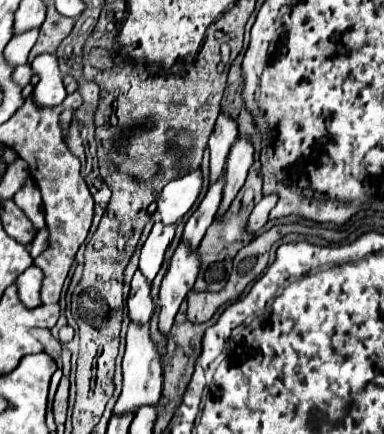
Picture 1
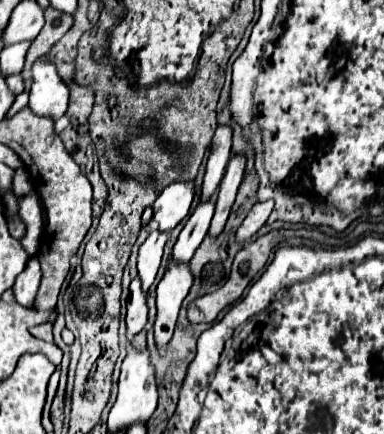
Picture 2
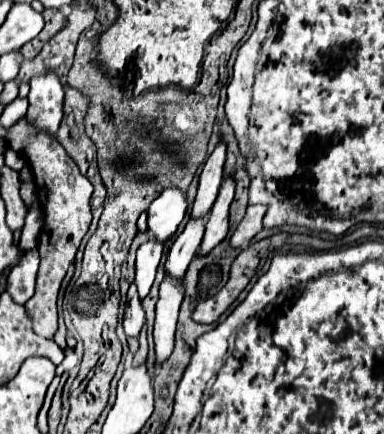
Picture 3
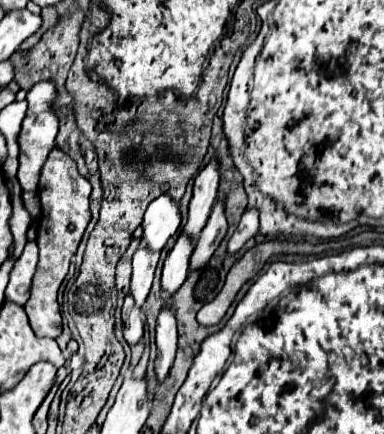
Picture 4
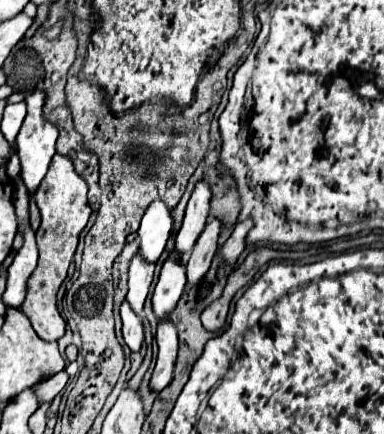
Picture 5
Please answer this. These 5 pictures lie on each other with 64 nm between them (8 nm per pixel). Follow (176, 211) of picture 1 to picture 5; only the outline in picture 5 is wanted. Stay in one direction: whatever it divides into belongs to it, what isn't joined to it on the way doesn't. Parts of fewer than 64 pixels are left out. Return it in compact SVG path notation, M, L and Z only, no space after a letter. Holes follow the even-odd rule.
M152 202L148 210L142 216L142 224L138 228L138 252L148 260L148 264L154 264L170 236L172 230L172 216L164 202Z

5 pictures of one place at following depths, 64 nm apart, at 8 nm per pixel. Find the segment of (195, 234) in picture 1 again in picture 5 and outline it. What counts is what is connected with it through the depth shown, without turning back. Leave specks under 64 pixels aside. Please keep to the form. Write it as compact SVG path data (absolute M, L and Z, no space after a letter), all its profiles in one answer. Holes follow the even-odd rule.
M170 256L160 272L154 296L152 296L152 308L158 318L158 322L170 322L172 308L176 308L176 300L184 294L186 286L186 268L182 260L176 260L176 256Z

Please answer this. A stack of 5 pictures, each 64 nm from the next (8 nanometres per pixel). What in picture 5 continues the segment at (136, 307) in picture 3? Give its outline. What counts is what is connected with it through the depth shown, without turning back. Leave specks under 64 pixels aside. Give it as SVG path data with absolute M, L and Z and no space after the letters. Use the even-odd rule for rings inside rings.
M126 302L120 306L120 316L122 316L122 336L124 336L124 342L128 344L128 348L132 352L140 352L140 346L142 346L142 340L144 340L142 320L130 310L130 306Z

